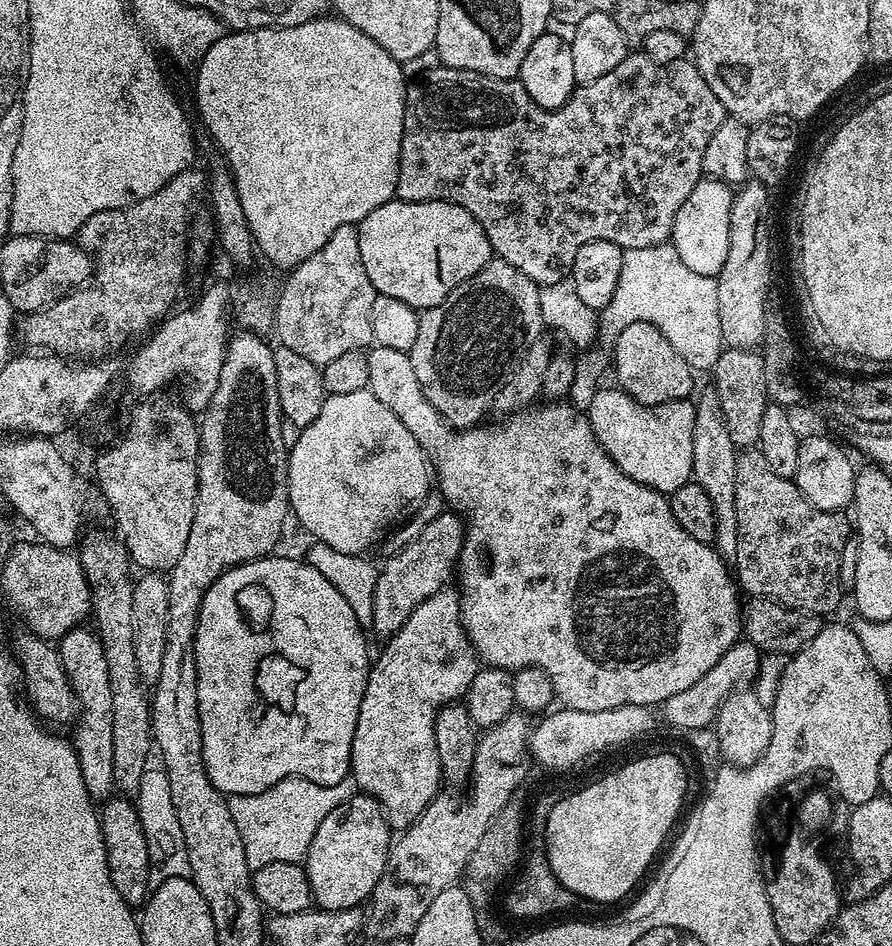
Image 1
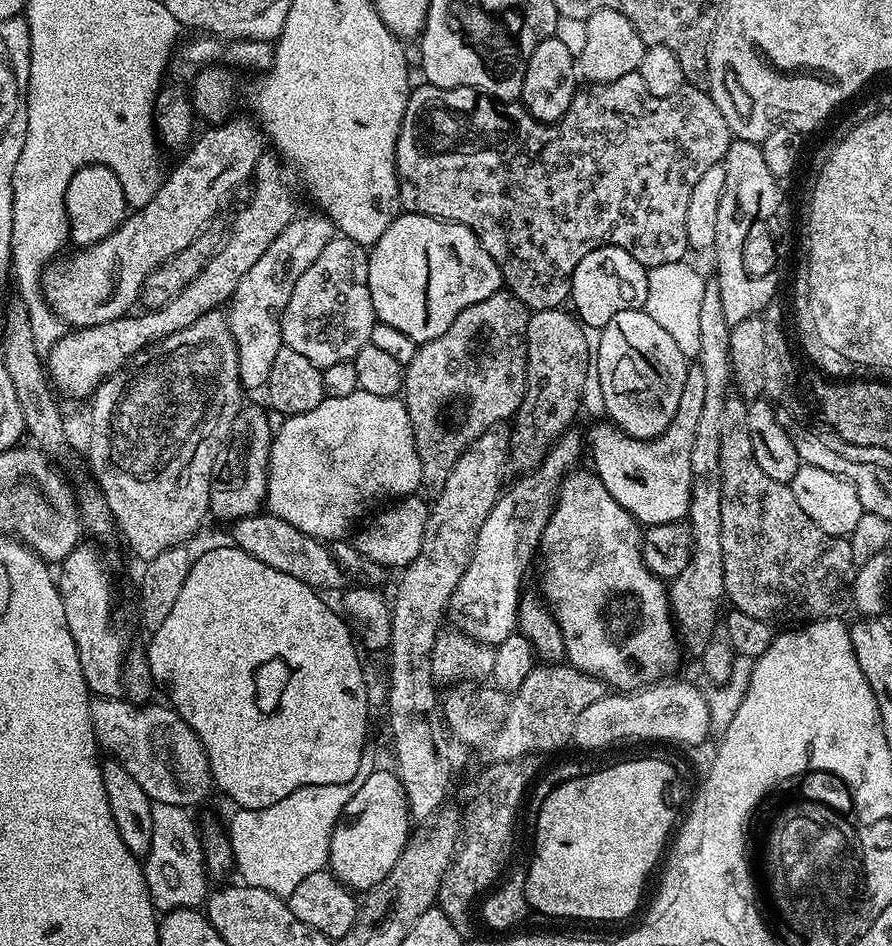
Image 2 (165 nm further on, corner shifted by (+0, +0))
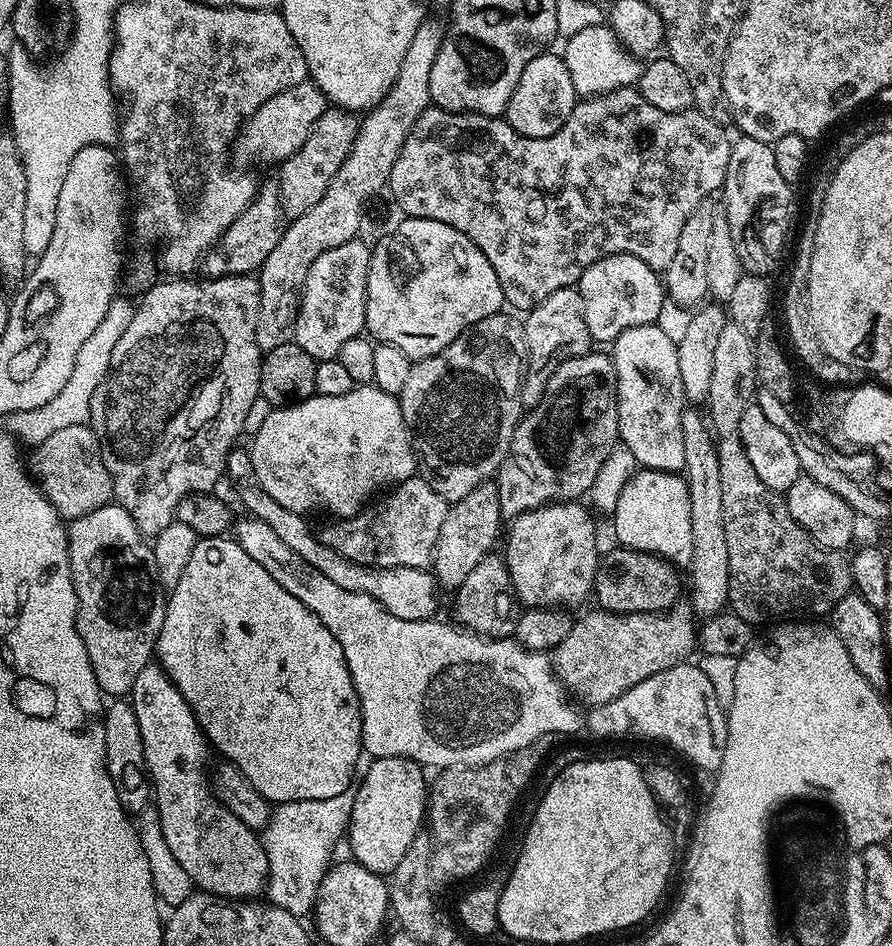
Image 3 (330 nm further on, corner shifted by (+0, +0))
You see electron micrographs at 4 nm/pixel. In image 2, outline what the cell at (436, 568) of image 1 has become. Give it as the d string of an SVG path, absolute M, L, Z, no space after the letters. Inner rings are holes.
M563 307L547 308L541 312L533 311L528 317L528 329L526 330L526 342L528 343L528 374L524 385L524 400L520 404L520 408L516 412L514 419L511 421L512 441L508 444L509 450L512 451L512 462L510 458L511 467L513 464L518 470L517 473L520 474L531 472L533 468L538 467L538 465L543 462L546 453L549 452L553 444L556 443L556 439L573 427L572 419L575 418L576 411L580 408L580 395L584 392L584 383L587 382L588 376L590 380L590 340L588 344L587 336L589 333L586 331L585 325L581 324L579 319L577 319L571 311L568 311L569 313L564 311L565 309Z

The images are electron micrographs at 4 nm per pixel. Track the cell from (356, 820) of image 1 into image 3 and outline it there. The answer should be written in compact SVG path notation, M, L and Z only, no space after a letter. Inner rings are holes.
M378 756L371 761L372 765L359 777L354 788L354 806L352 816L348 819L346 844L352 847L351 859L356 860L366 870L381 874L391 874L394 866L402 862L406 850L414 842L416 836L421 835L420 823L426 820L426 805L430 800L430 788L424 785L425 769L414 760L407 760L404 756Z

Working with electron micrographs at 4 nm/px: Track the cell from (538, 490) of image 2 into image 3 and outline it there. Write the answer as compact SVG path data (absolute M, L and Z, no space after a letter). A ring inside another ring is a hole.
M589 350L582 356L563 360L555 374L548 379L542 398L521 415L520 425L514 430L514 438L510 442L508 457L494 477L504 518L521 516L523 512L541 508L544 504L576 502L587 497L588 491L594 486L594 478L598 478L598 470L602 470L602 462L610 458L620 443L614 391L616 375L611 359L605 353L603 356L596 351L600 350Z

